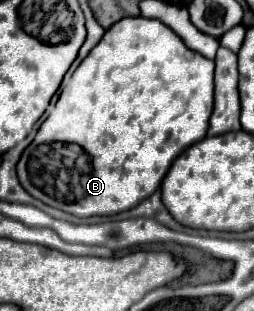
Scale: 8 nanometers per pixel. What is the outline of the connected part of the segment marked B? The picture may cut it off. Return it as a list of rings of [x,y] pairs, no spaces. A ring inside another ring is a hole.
[[[120,19],[72,73],[54,111],[40,125],[34,141],[24,149],[18,161],[20,185],[38,201],[78,217],[128,211],[160,187],[172,161],[184,149],[206,137],[212,95],[214,61],[188,49],[170,27],[164,27],[156,19]],[[54,143],[78,145],[82,151],[58,151]]]

